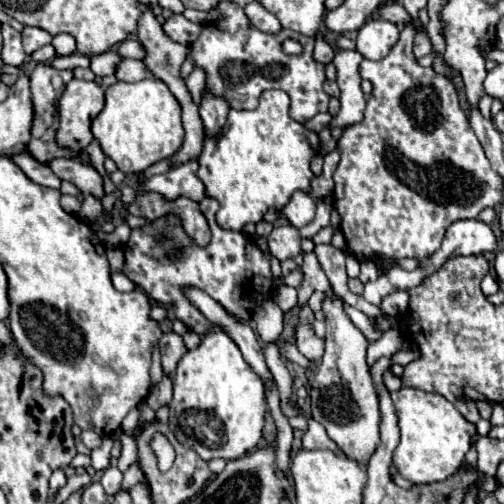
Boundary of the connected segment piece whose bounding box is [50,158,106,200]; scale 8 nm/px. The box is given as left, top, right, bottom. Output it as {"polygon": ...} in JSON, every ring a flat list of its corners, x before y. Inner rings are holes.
{"polygon":[[56,158,52,160,50,168,60,180,72,182,84,196,94,196,98,200,106,196,104,180,94,166,80,164,78,160,70,160,70,158]]}

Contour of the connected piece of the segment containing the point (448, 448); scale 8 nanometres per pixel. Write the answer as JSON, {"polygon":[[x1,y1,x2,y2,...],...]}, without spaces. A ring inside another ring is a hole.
{"polygon":[[400,388,398,392,392,392,392,400,400,426,400,444,394,450,394,466,398,472,412,484,442,482,452,476,464,462,470,438,476,434,474,424,468,422,444,396,420,388]]}

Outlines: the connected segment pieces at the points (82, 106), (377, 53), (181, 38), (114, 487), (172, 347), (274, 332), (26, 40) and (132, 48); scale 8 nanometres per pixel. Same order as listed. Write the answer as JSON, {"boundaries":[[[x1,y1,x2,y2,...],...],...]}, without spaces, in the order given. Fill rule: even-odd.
{"boundaries":[[[72,78,58,104,60,128,56,140,76,152,84,150,92,140,92,118,104,108,104,88,96,82]],[[372,18,358,30,356,50,368,60,380,60,398,42,398,36,400,32,396,24,388,20]],[[172,14,166,22,164,22,164,32,168,38,172,38,174,42,182,44,182,46,190,46,196,42,196,38,202,32,202,26,186,20,182,14]],[[110,466,104,470,100,482,108,494,116,494,122,490,122,472,116,466]],[[168,332,160,338,158,342,158,348,160,348,160,354,162,354,162,372,166,376,172,376,174,370,176,370,176,364,178,360,186,354,186,346,182,342,182,338,174,332]],[[272,298,264,300,256,308,252,318,254,318,254,324,256,324,256,332,260,334,260,338,264,342,274,342,274,340,280,338,284,314,282,314,282,310,278,308,278,304]],[[26,26,24,32,22,32,22,44,24,44,24,52,26,54,32,54,34,50,46,46,52,42,52,36,48,32,44,32,42,28,32,28,32,26]],[[128,38,128,40,124,40,116,50,118,50,118,54,120,54,122,58,138,58,138,60,142,60,142,58,146,56,144,46,142,46,136,38]]]}

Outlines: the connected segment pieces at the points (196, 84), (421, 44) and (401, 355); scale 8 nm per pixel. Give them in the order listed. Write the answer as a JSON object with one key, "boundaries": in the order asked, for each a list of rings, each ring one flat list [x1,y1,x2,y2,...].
{"boundaries":[[[196,66,194,72,186,78,186,84,188,84,188,90,192,92,192,96,198,98,202,94,202,88,206,86,206,72]],[[420,32,414,38,414,56,416,58,422,58,426,54,430,54,430,38,424,32]],[[400,350,400,352,396,352,394,356,392,356,392,364,402,364,402,366,406,366,406,364,410,364,412,360,416,360,420,354,416,352,416,350]]]}

